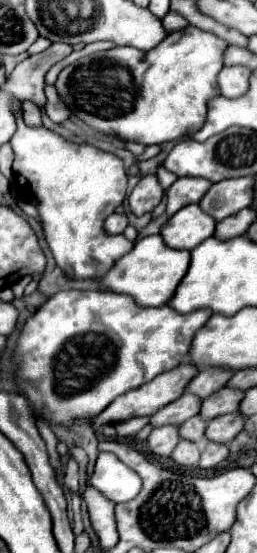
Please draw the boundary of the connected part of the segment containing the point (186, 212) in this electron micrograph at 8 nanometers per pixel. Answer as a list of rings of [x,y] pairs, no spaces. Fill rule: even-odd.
[[[188,204],[178,210],[162,228],[162,238],[170,248],[192,250],[216,230],[216,220],[206,214],[198,204]]]

